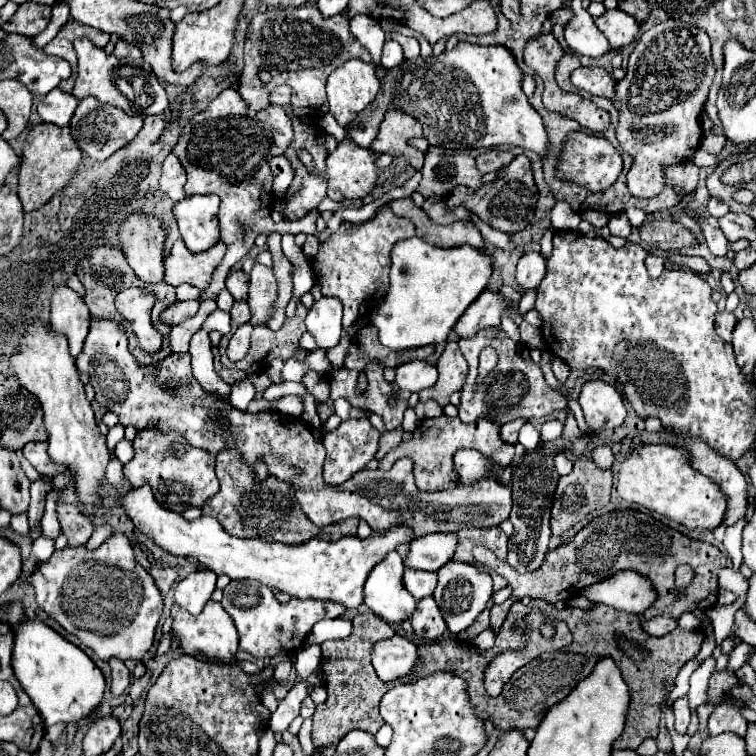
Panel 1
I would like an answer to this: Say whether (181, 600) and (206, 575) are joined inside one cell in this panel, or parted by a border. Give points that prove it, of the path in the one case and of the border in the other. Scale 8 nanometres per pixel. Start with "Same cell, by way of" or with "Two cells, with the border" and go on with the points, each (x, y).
Same cell, by way of (191, 586)

